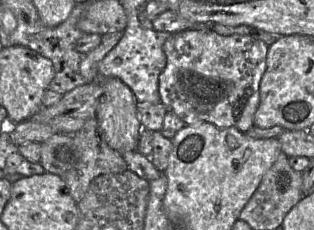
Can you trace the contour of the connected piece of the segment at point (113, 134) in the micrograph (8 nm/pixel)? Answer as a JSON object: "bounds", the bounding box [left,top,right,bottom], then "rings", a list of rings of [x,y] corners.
{"bounds":[96,79,142,155],"rings":[[[98,79],[102,87],[96,118],[108,145],[123,155],[137,150],[142,131],[139,104],[120,79]]]}

